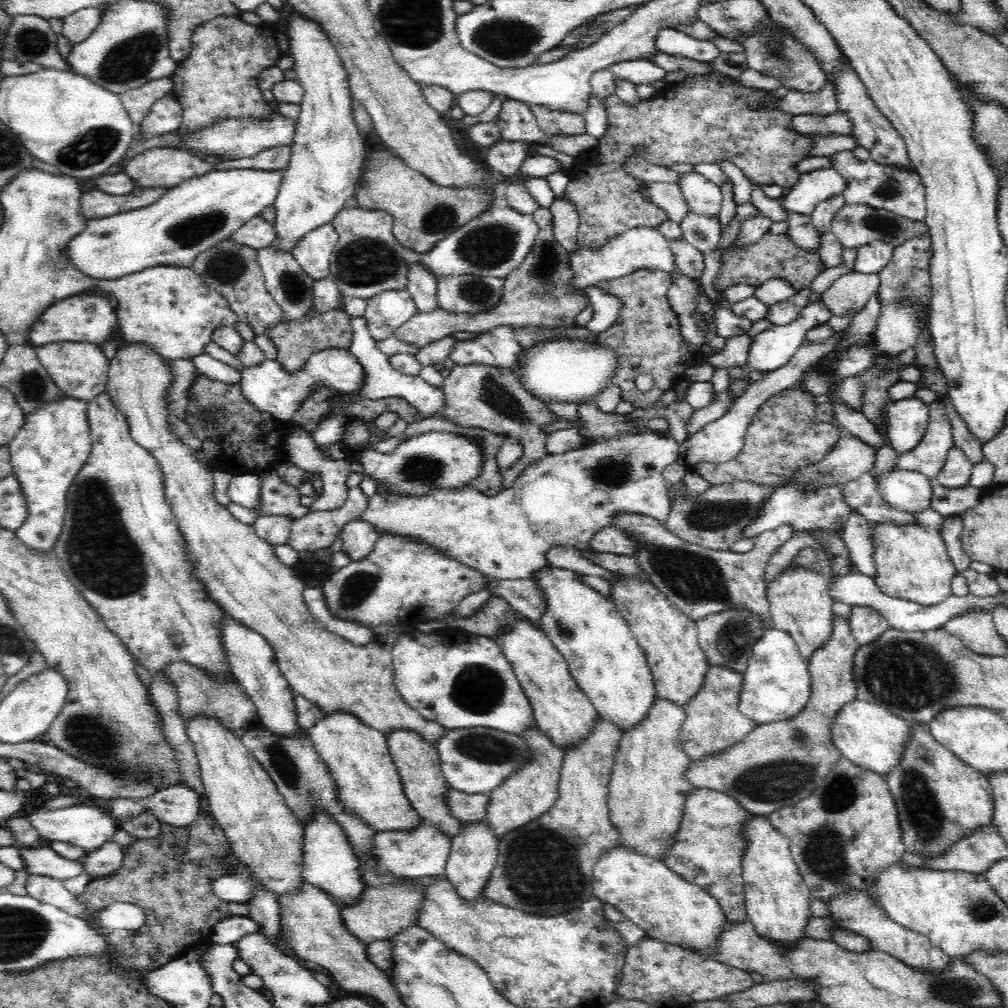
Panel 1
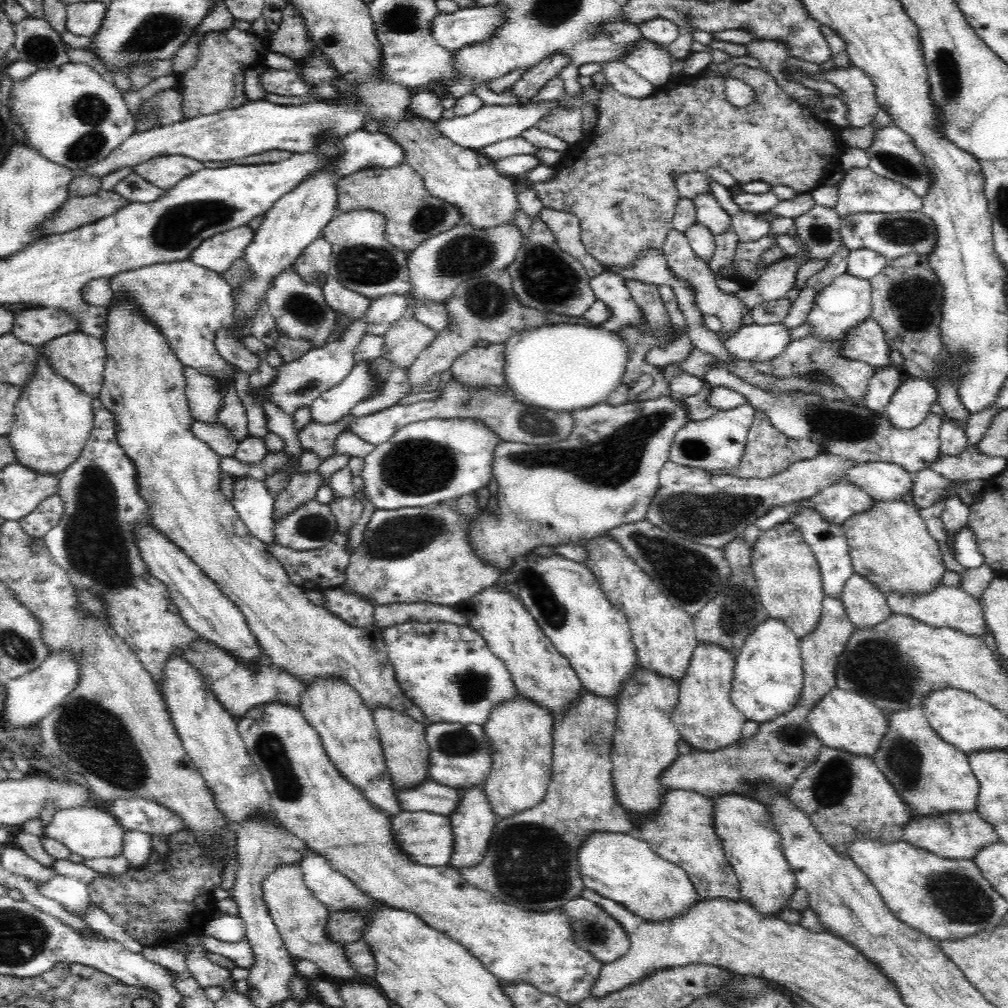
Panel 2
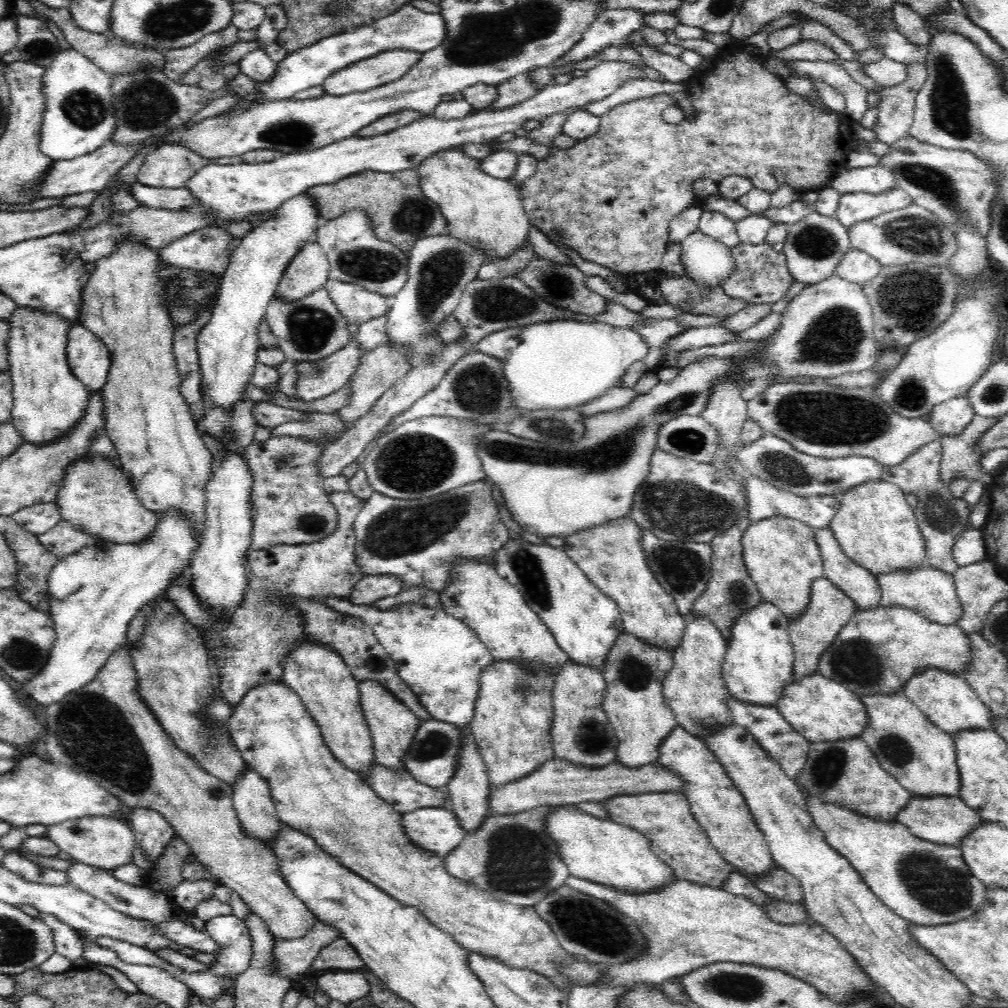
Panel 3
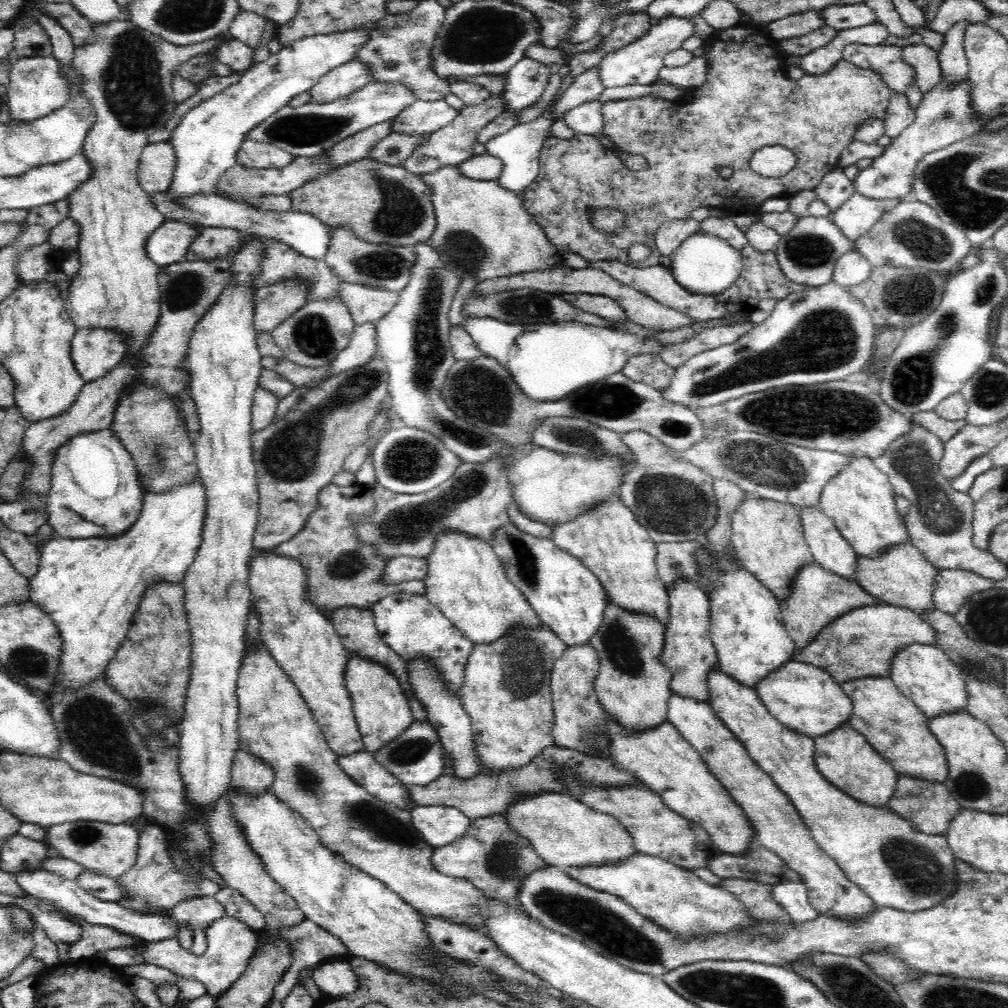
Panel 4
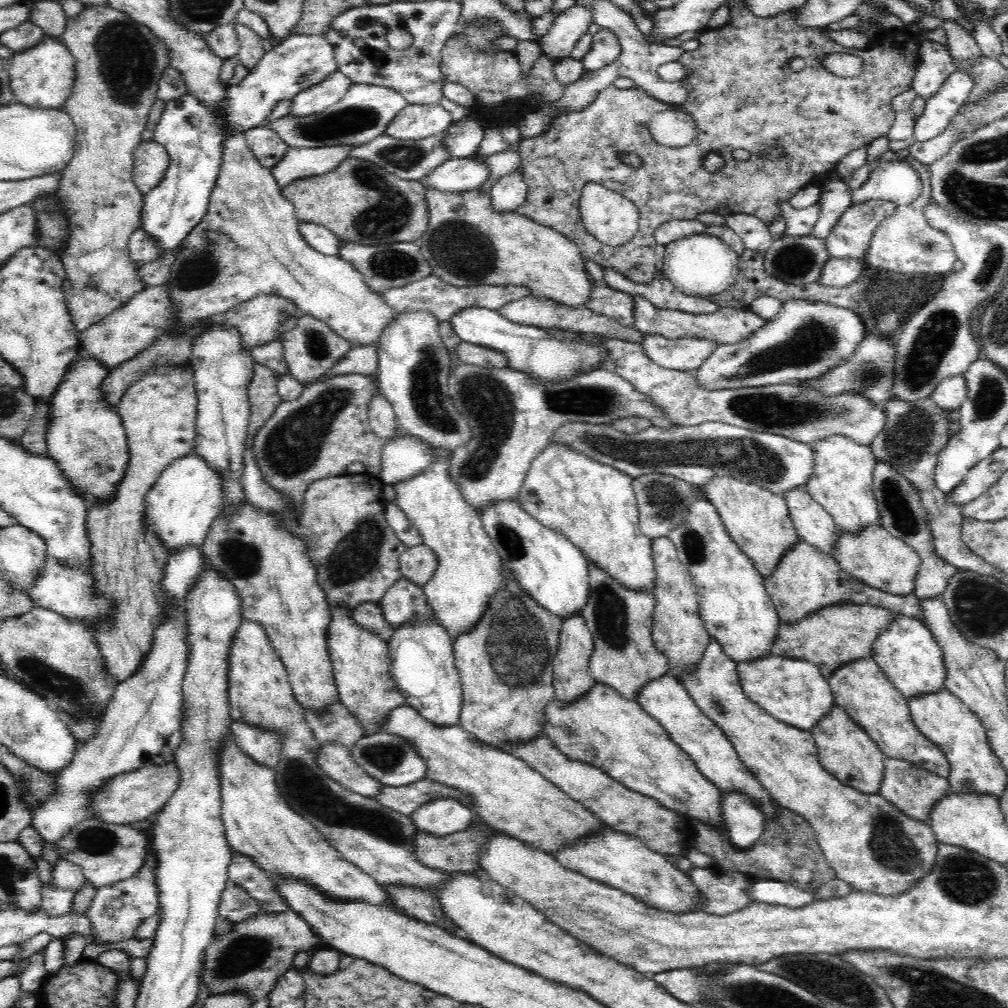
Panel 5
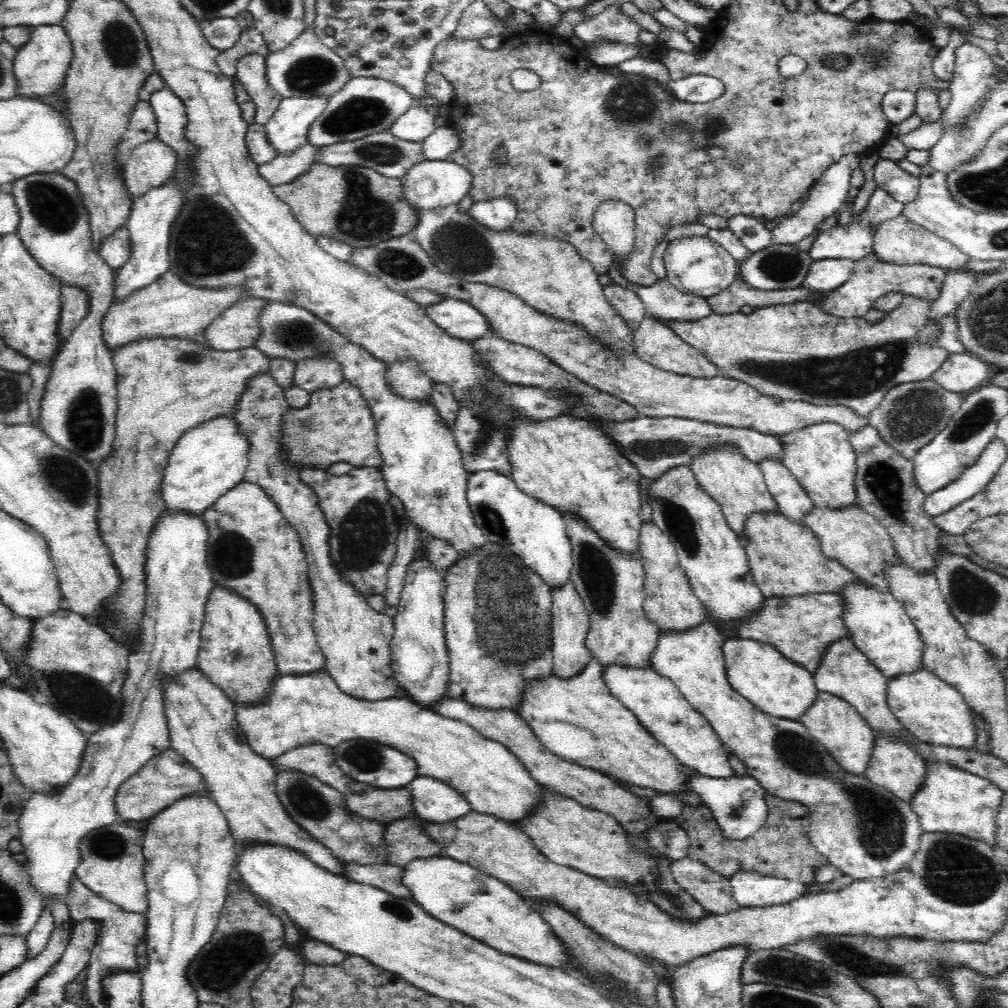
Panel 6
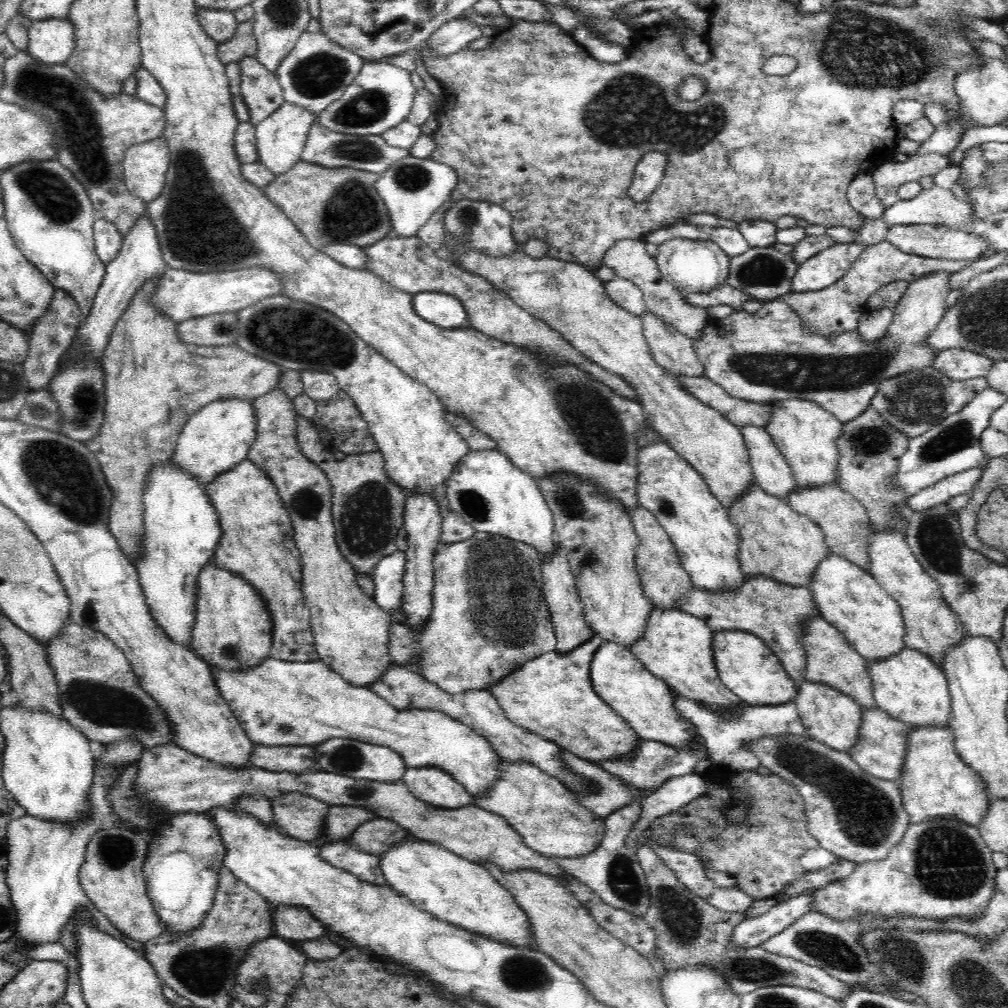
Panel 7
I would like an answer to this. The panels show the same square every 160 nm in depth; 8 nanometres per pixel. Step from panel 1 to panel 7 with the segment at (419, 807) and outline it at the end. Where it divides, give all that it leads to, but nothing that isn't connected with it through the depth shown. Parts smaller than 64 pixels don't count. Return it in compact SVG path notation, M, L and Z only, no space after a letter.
M279 386L267 392L264 396L255 398L253 405L256 409L257 435L250 447L248 457L267 472L272 482L277 486L280 497L288 512L293 527L293 540L300 551L302 579L301 588L305 605L310 611L310 628L312 630L314 647L318 658L332 670L342 675L344 680L356 686L368 686L376 682L380 674L393 666L388 655L390 631L390 615L380 608L356 583L356 570L348 562L338 547L336 528L332 515L332 485L327 474L311 458L304 454L296 436L300 418L291 399Z

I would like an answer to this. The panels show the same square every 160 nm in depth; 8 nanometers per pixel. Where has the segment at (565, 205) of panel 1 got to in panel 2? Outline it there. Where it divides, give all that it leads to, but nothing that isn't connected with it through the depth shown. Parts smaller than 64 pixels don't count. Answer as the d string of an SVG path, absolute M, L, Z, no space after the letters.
M544 207L538 217L552 231L556 245L580 261L588 276L594 278L605 271L605 265L600 264L581 241L580 221L576 215Z

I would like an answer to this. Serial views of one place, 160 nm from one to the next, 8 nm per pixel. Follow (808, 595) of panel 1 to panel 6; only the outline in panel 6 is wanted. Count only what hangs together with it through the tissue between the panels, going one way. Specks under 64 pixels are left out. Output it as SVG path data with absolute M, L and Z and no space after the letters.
M718 438L714 442L710 442L708 446L704 446L700 450L700 454L692 456L692 462L688 466L710 497L716 503L720 503L728 525L741 538L744 533L745 519L748 519L750 514L758 511L770 511L772 513L778 510L774 498L772 498L768 487L766 487L764 475L762 475L758 463L742 454L735 444L723 442Z

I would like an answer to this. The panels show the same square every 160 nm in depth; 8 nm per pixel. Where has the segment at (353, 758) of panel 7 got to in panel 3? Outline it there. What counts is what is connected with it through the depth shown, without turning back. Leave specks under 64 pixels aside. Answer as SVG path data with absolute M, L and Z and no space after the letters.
M436 719L421 721L408 750L402 756L402 768L425 786L445 789L455 774L458 746L460 746L460 731L456 725Z

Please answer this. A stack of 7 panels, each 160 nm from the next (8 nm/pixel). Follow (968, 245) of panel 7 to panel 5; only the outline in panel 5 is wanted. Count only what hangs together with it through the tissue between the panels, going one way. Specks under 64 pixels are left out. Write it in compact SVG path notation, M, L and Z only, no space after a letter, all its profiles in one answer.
M909 150L897 152L897 157L906 159L914 170L919 172L922 180L922 194L909 205L900 205L885 218L875 230L870 241L870 248L864 258L865 264L873 270L882 270L891 274L923 273L942 276L953 270L954 263L959 259L946 233L942 233L926 223L924 219L924 202L931 196L931 178L926 167L912 159Z

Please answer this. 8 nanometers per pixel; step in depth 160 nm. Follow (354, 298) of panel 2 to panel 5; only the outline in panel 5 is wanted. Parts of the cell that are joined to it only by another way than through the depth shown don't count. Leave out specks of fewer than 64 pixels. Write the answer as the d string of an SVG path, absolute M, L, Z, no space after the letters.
M432 274L422 280L407 284L403 287L388 289L384 294L384 301L388 303L396 312L411 313L426 311L432 313L440 322L446 320L454 312L466 307L482 307L498 311L499 308L507 306L520 298L525 298L528 293L526 287L512 285L491 285L480 286L454 286L446 283L436 275Z

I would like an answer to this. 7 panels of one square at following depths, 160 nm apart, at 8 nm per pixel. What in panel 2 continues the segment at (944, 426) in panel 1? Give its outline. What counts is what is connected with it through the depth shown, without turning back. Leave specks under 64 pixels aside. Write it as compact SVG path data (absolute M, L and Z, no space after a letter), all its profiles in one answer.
M714 365L703 378L710 386L731 387L743 394L755 411L766 416L788 438L806 439L816 443L824 455L836 455L854 462L884 461L904 468L911 474L928 469L938 458L940 439L938 430L942 417L930 413L914 428L896 428L886 412L878 414L870 410L863 402L854 402L847 398L834 400L824 398L819 392L799 392L798 390L773 391L762 390L743 378Z

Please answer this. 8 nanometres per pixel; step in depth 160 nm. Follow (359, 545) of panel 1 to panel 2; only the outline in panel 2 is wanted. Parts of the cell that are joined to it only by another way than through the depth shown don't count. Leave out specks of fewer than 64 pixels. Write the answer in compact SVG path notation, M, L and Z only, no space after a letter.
M426 418L398 429L390 440L382 442L365 456L361 477L365 491L375 508L397 510L407 507L430 506L450 501L480 489L486 489L492 474L492 450L501 438L479 418Z

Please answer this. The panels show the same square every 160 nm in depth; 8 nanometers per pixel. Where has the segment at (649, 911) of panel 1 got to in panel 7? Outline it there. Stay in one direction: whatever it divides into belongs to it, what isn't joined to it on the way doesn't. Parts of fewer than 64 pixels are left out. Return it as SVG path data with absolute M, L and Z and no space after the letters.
M270 654L262 660L262 662L256 662L254 666L248 666L248 668L223 668L223 666L217 666L217 664L209 664L209 662L206 661L206 664L208 664L208 669L210 669L210 673L212 673L212 677L214 677L214 681L216 681L216 687L218 687L218 692L220 693L220 696L228 703L228 706L232 709L232 713L234 713L234 716L238 719L238 722L240 726L244 729L244 732L250 737L250 740L256 744L260 745L266 745L266 746L312 746L314 744L320 744L320 742L324 742L325 740L328 740L328 738L349 738L354 739L360 742L367 742L376 746L385 746L388 747L390 750L394 750L394 752L400 754L402 759L404 759L404 763L406 763L407 767L418 767L418 766L438 766L439 768L443 768L446 772L448 772L454 779L458 780L460 782L460 785L464 785L464 788L468 790L468 792L471 792L471 795L474 797L476 794L482 794L484 790L488 790L488 786L492 785L495 782L495 779L497 778L498 772L498 754L496 754L496 751L492 749L492 745L488 744L488 741L484 739L484 737L481 737L476 731L472 730L469 726L466 726L465 724L462 724L458 722L456 719L448 717L447 714L444 714L438 710L418 710L418 709L410 709L410 710L400 710L397 709L395 706L389 705L388 702L386 702L383 698L380 698L378 694L374 693L373 690L368 689L368 687L365 686L356 686L355 684L352 684L351 682L348 682L342 678L341 674L338 674L335 670L332 670L328 665L324 664L320 659L314 660L314 661L308 661L308 662L292 662L292 661L284 661L280 660L279 658L274 658Z

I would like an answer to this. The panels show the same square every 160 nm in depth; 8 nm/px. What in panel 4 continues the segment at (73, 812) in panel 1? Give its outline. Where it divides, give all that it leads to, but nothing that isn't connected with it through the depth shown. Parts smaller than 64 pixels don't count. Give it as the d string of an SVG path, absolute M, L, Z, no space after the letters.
M76 821L55 824L45 829L46 842L58 850L59 856L78 862L86 871L118 879L136 864L140 833L132 825Z

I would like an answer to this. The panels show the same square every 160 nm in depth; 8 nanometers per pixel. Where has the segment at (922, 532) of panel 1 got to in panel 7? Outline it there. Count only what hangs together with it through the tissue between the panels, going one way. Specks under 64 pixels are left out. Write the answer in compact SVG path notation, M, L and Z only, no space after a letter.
M782 398L762 403L770 405L768 424L764 428L788 461L799 486L822 486L836 482L836 438L840 436L842 422L807 398Z

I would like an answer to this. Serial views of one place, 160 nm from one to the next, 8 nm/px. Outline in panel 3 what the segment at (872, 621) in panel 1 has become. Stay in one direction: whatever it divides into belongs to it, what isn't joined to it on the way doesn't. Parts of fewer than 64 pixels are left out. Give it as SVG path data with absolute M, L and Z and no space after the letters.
M829 526L814 530L814 534L826 579L852 598L857 608L878 606L880 591L875 575L848 559Z

